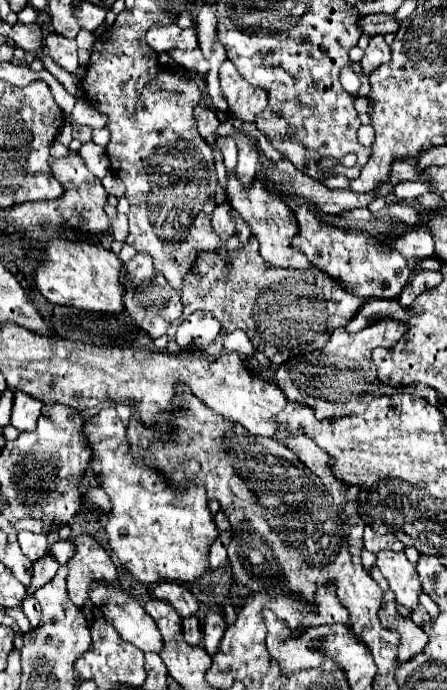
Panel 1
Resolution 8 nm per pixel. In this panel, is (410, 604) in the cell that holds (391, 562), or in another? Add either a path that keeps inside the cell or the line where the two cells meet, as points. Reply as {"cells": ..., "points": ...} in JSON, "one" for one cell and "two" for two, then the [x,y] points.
{"cells":"one","points":[[409,593]]}

